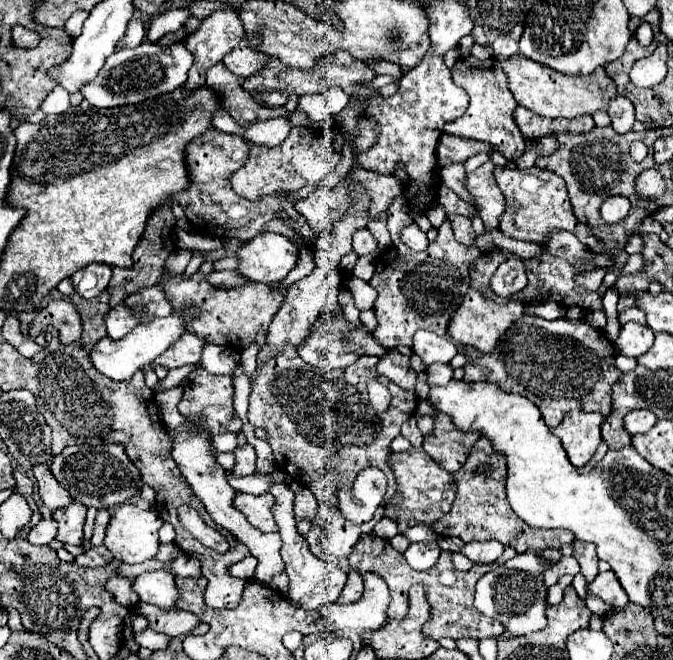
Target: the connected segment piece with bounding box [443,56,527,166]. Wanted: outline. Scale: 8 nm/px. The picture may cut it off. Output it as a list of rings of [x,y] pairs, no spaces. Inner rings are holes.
[[[467,56],[467,58],[459,58],[451,72],[453,72],[453,82],[457,86],[465,88],[467,94],[471,96],[471,100],[469,100],[467,112],[461,118],[449,122],[443,128],[443,132],[461,136],[461,138],[489,142],[497,152],[501,152],[507,158],[507,164],[513,166],[515,160],[525,154],[527,140],[521,136],[521,130],[515,126],[513,112],[517,108],[517,102],[507,86],[507,78],[505,78],[503,70],[499,70],[499,64],[493,58],[477,60],[473,56]]]

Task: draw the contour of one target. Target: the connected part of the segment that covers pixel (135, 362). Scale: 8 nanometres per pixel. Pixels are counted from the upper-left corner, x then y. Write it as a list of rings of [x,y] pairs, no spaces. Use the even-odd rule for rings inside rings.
[[[181,308],[173,310],[165,318],[153,318],[149,324],[135,326],[127,336],[123,336],[117,342],[113,342],[111,338],[103,338],[91,350],[91,362],[101,374],[105,374],[111,380],[129,380],[137,370],[147,368],[159,354],[163,354],[173,342],[177,342],[179,336],[185,332],[187,324],[191,324],[195,318],[199,318],[199,308]]]

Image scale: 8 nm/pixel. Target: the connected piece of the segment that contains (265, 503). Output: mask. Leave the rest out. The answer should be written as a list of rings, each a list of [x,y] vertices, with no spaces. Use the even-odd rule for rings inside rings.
[[[237,494],[235,496],[235,508],[247,514],[247,520],[261,532],[277,532],[277,522],[273,516],[275,498],[271,494]]]

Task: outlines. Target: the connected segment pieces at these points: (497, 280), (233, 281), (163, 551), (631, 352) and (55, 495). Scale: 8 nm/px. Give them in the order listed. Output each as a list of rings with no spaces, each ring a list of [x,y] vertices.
[[[495,248],[495,252],[503,252],[507,256],[507,260],[497,268],[497,272],[491,278],[491,288],[499,294],[499,296],[511,296],[519,290],[525,288],[527,284],[527,268],[525,268],[525,260],[515,256],[509,250],[503,248]]]
[[[231,270],[211,272],[211,274],[207,274],[207,282],[211,282],[211,284],[217,286],[217,288],[235,288],[235,286],[245,284],[245,280],[243,280],[239,274],[231,272]]]
[[[171,542],[171,544],[159,544],[159,552],[157,552],[155,558],[167,562],[167,560],[173,560],[175,554],[179,554],[179,548],[175,548],[173,542]]]
[[[627,322],[621,326],[619,338],[615,340],[615,348],[623,356],[639,358],[649,350],[653,340],[655,340],[655,334],[649,326],[643,326],[637,322]]]
[[[37,464],[33,466],[33,474],[35,480],[39,484],[39,496],[43,500],[43,504],[51,510],[59,508],[59,506],[67,506],[71,502],[71,496],[67,494],[67,488],[61,486],[55,476],[51,474],[51,466],[49,464]]]

